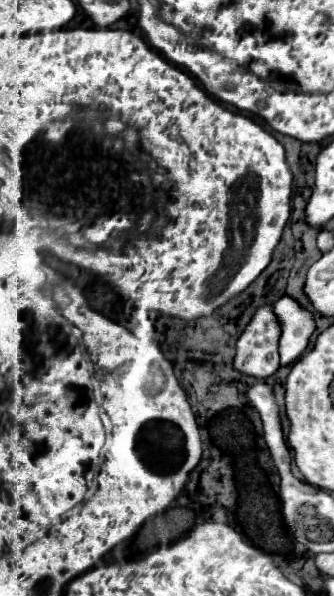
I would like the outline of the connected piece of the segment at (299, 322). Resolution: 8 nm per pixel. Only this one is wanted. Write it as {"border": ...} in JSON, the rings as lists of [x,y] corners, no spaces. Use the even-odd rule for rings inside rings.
{"border":[[[282,296],[274,304],[274,312],[280,318],[284,330],[280,338],[280,364],[292,364],[308,346],[316,332],[314,314],[298,304],[292,296]]]}

